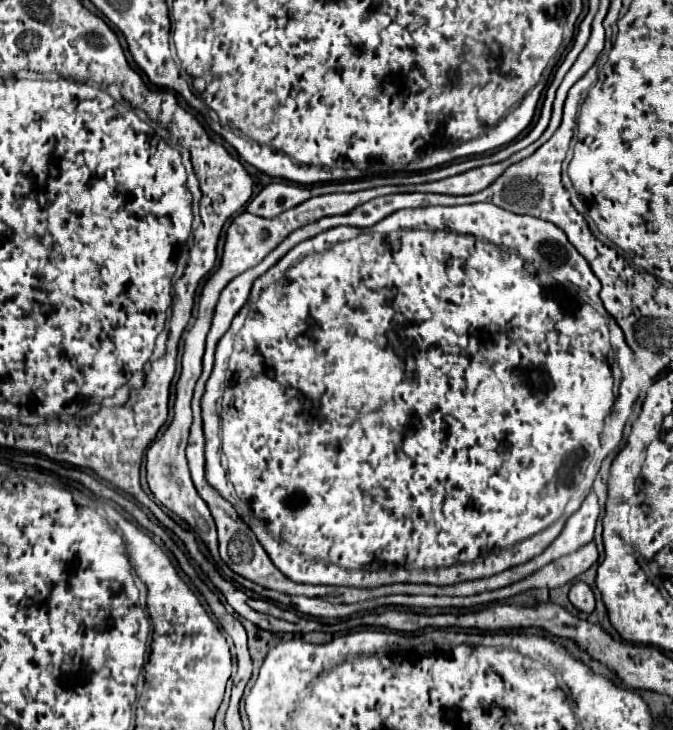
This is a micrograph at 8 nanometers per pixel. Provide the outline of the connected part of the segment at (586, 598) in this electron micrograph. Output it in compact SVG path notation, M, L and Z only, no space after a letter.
M586 582L572 584L572 588L570 588L570 602L578 610L590 614L594 610L594 592L592 592L592 588Z

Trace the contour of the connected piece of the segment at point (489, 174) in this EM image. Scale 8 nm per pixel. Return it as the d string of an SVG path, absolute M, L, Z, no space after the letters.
M528 146L526 150L520 150L518 154L512 154L506 162L500 164L490 164L490 166L482 166L482 168L474 168L456 176L450 176L446 180L438 180L438 182L428 182L428 184L416 184L414 192L436 192L436 194L474 194L480 192L484 188L488 188L508 166L512 166L514 162L520 162L524 158L528 158L530 154L534 154L538 150L538 146Z

